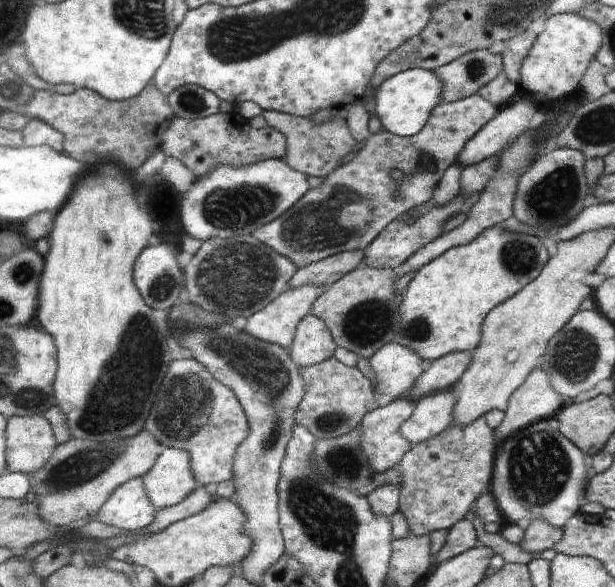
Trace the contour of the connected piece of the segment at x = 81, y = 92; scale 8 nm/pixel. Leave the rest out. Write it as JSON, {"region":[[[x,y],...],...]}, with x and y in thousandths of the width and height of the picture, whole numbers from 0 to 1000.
{"region":[[[254,138],[234,152],[228,164],[207,172],[187,172],[172,167],[167,160],[150,152],[130,152],[112,162],[91,158],[85,150],[60,155],[55,167],[44,179],[26,186],[29,193],[50,196],[54,201],[68,203],[81,210],[88,218],[99,221],[107,230],[107,259],[130,276],[140,279],[159,279],[166,273],[189,273],[205,279],[213,290],[224,290],[254,259],[263,254],[268,244],[270,225],[278,216],[276,201],[285,187],[275,175],[275,167],[257,150]]]}

